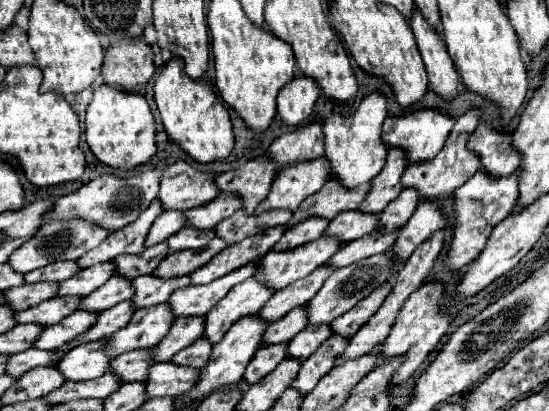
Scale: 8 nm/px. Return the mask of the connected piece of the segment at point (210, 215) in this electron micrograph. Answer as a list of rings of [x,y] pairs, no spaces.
[[[223,192],[215,200],[211,200],[209,204],[203,204],[201,208],[191,208],[189,212],[185,212],[187,226],[199,228],[199,230],[215,228],[221,220],[229,218],[239,208],[241,208],[241,196],[231,194],[231,192]]]

